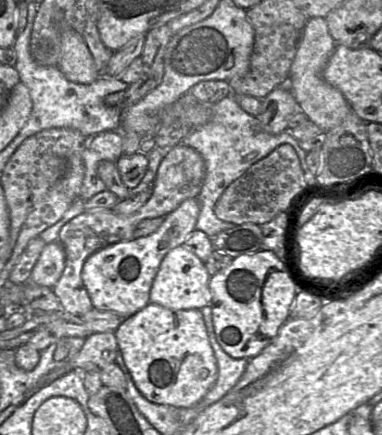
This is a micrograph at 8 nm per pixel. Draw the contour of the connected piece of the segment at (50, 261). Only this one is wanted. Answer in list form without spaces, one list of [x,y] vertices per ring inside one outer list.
[[[58,240],[46,244],[32,270],[30,281],[53,288],[63,273],[65,262],[65,250]]]

